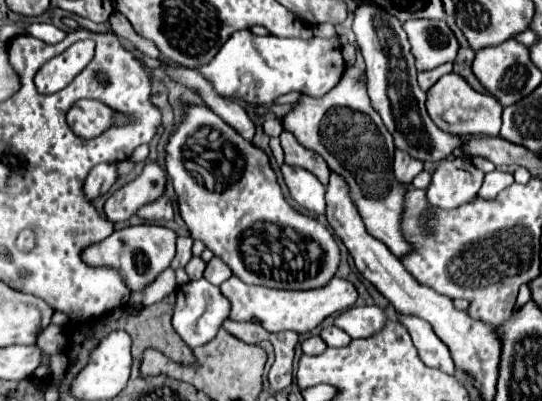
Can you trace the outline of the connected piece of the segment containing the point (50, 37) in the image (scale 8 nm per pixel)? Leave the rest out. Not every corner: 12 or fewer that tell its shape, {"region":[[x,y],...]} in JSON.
{"region":[[31,23],[27,33],[47,44],[61,42],[65,29]]}

